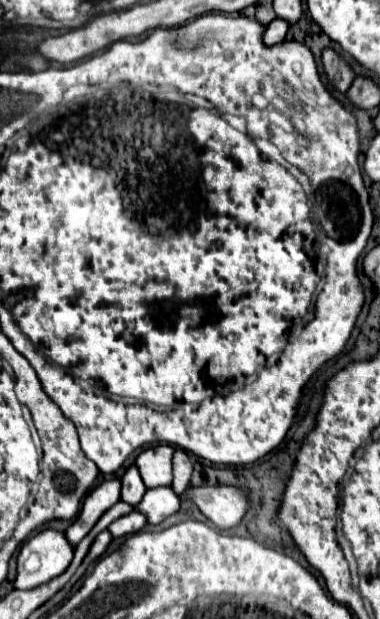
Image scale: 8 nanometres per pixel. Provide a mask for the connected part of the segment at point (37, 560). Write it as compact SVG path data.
M46 529L24 543L18 553L18 577L16 589L34 589L62 575L70 561L74 549L68 547L64 533Z

